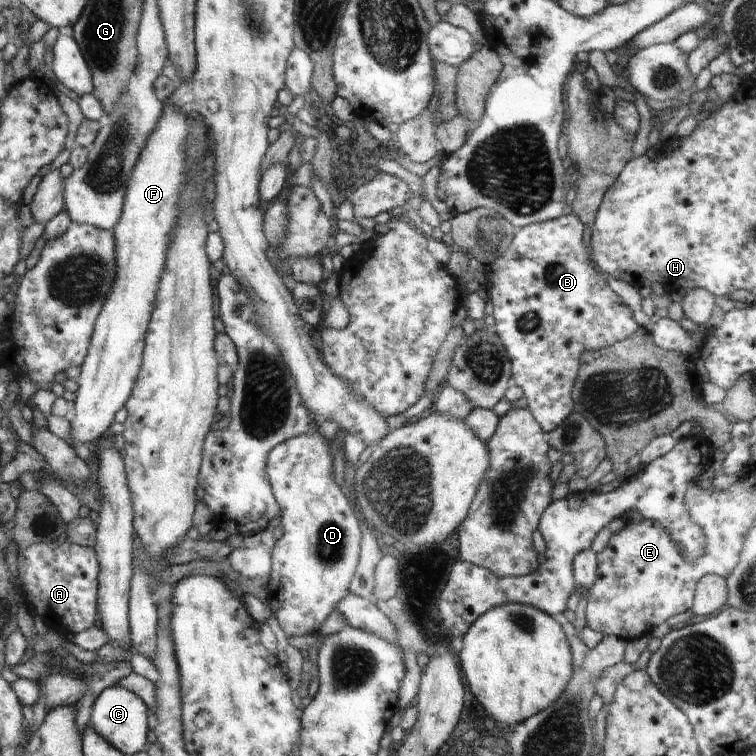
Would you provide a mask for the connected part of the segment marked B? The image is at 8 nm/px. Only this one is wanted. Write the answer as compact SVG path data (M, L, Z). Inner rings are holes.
M574 213L552 221L521 228L508 250L487 266L487 300L492 302L495 332L507 348L511 359L512 384L518 386L528 400L527 409L539 419L544 430L558 428L574 412L572 389L578 376L580 355L584 350L607 349L640 330L632 310L610 288L608 274L596 266L592 246L587 246L587 230Z

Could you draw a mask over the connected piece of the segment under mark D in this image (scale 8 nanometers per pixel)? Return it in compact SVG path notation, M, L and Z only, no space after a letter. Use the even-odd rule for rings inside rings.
M320 421L316 432L300 434L284 441L270 452L267 474L274 488L275 498L282 508L282 537L276 541L271 554L270 581L268 582L268 606L278 619L288 638L304 636L318 631L320 625L336 610L336 606L350 592L359 558L362 553L362 531L360 522L350 512L350 502L336 486L332 474L332 454L328 442L320 436Z

